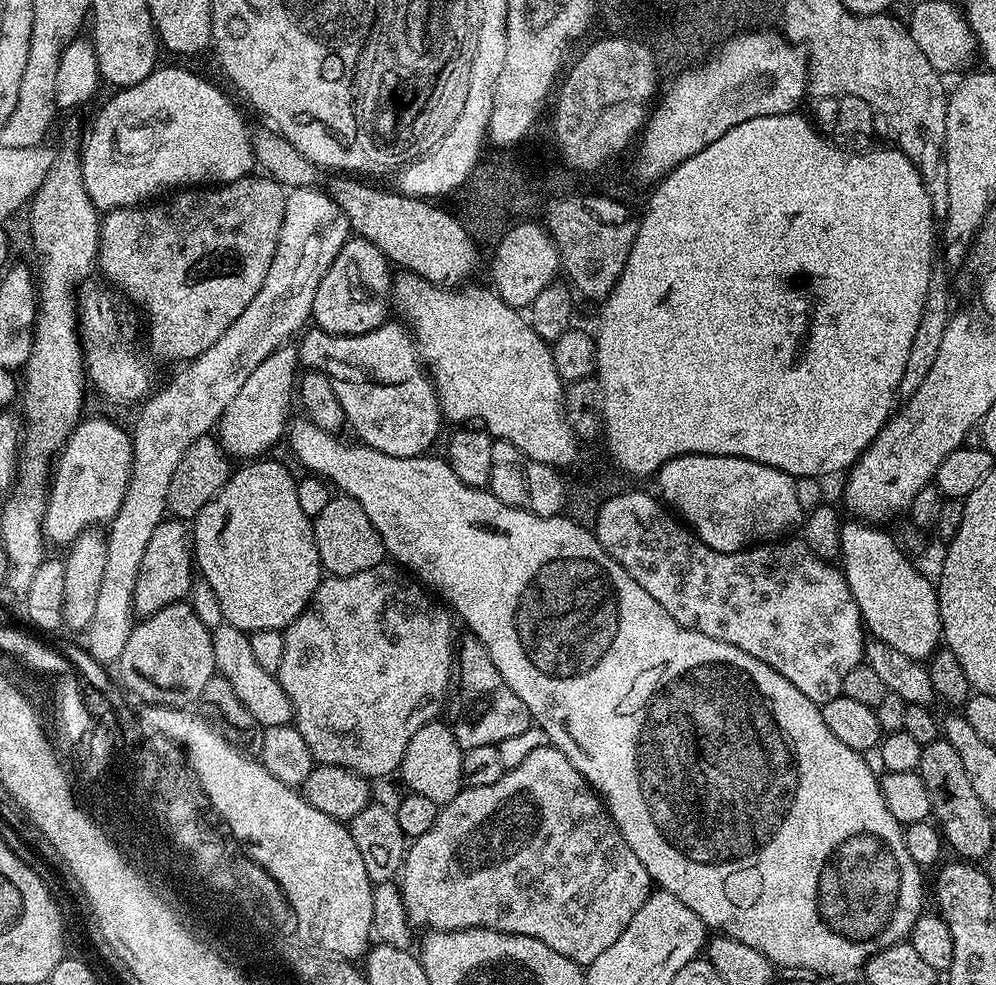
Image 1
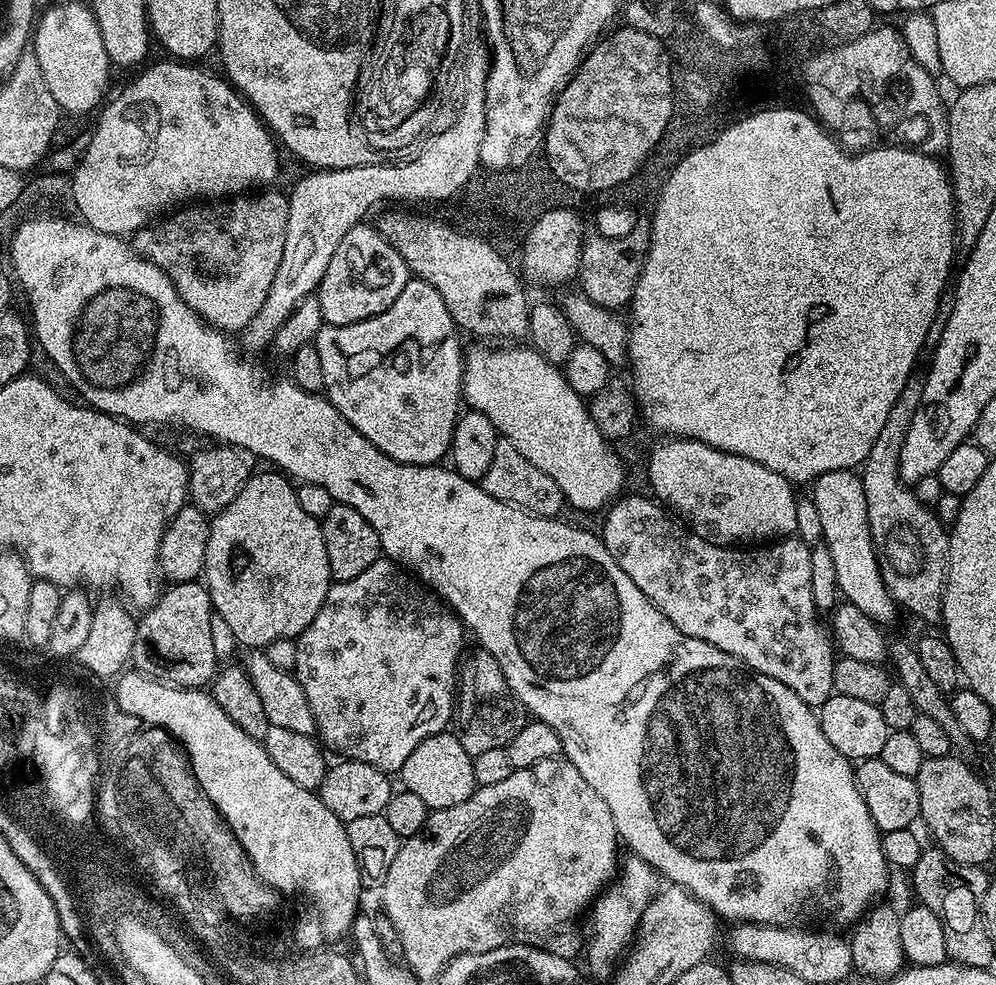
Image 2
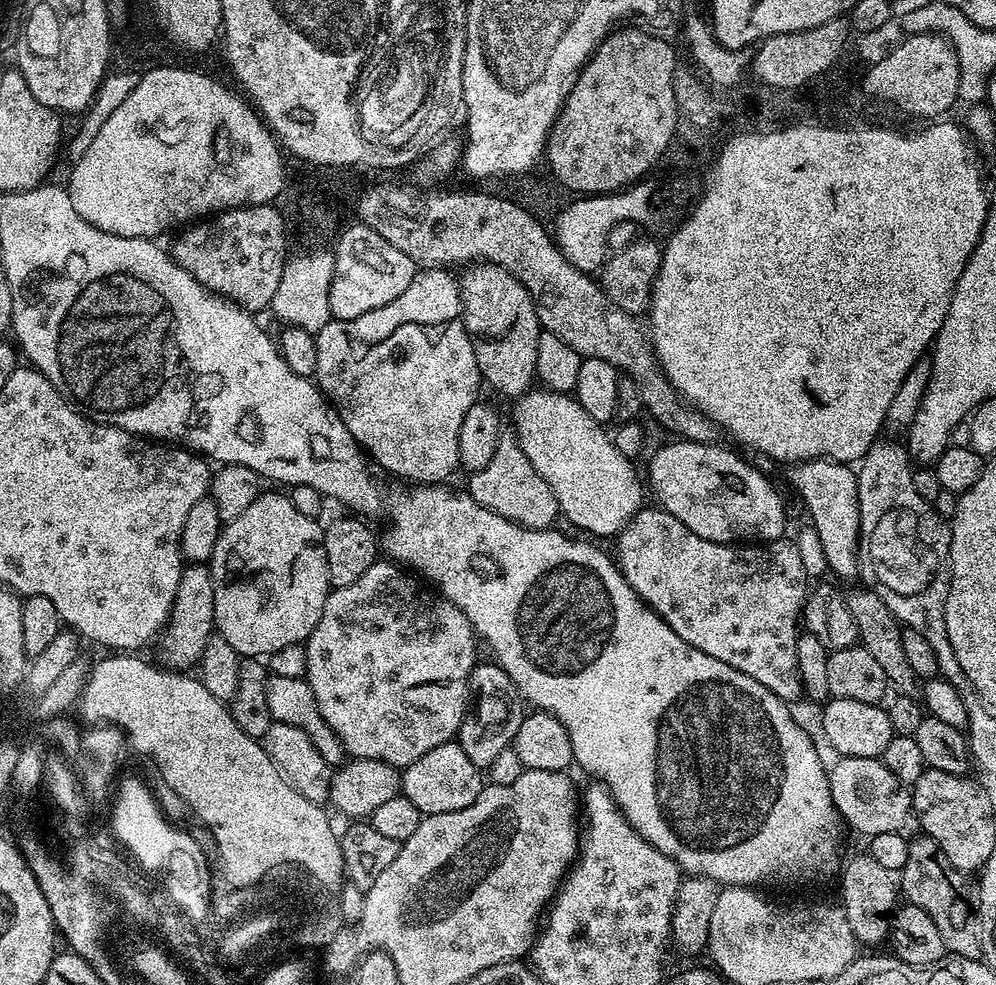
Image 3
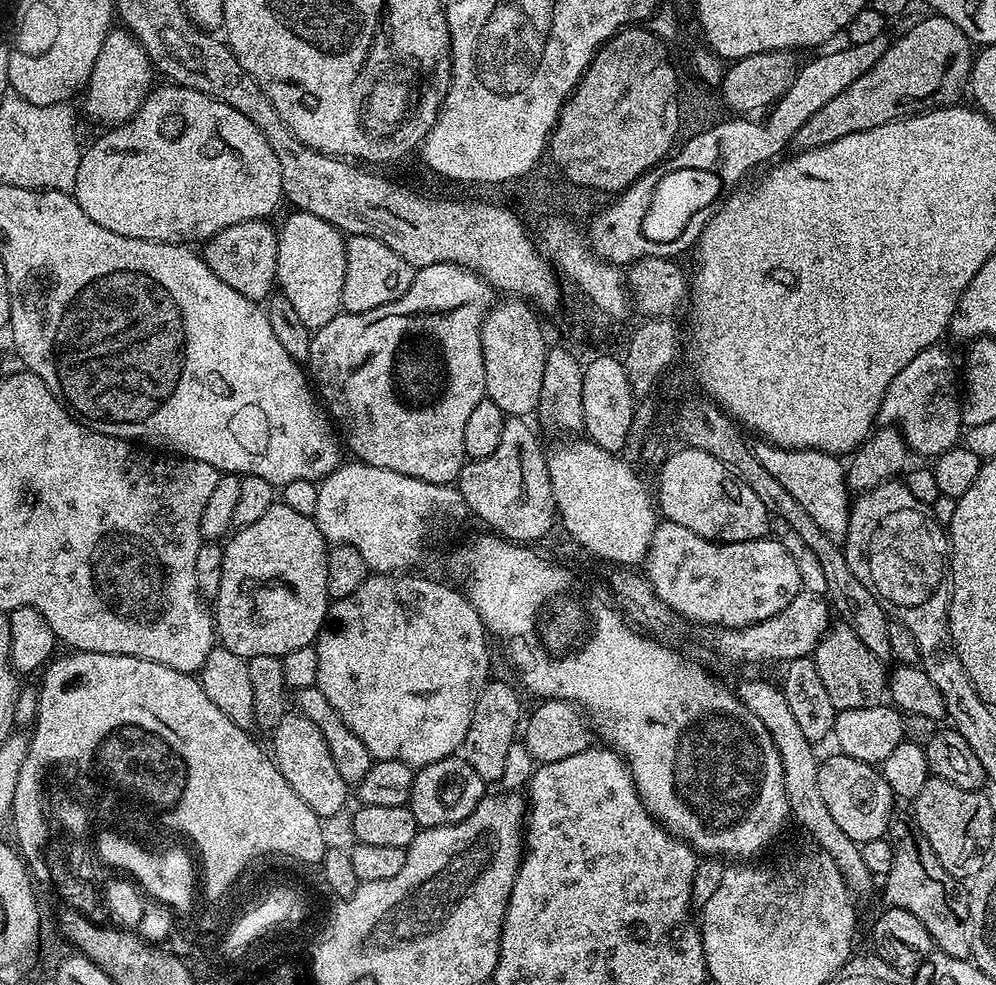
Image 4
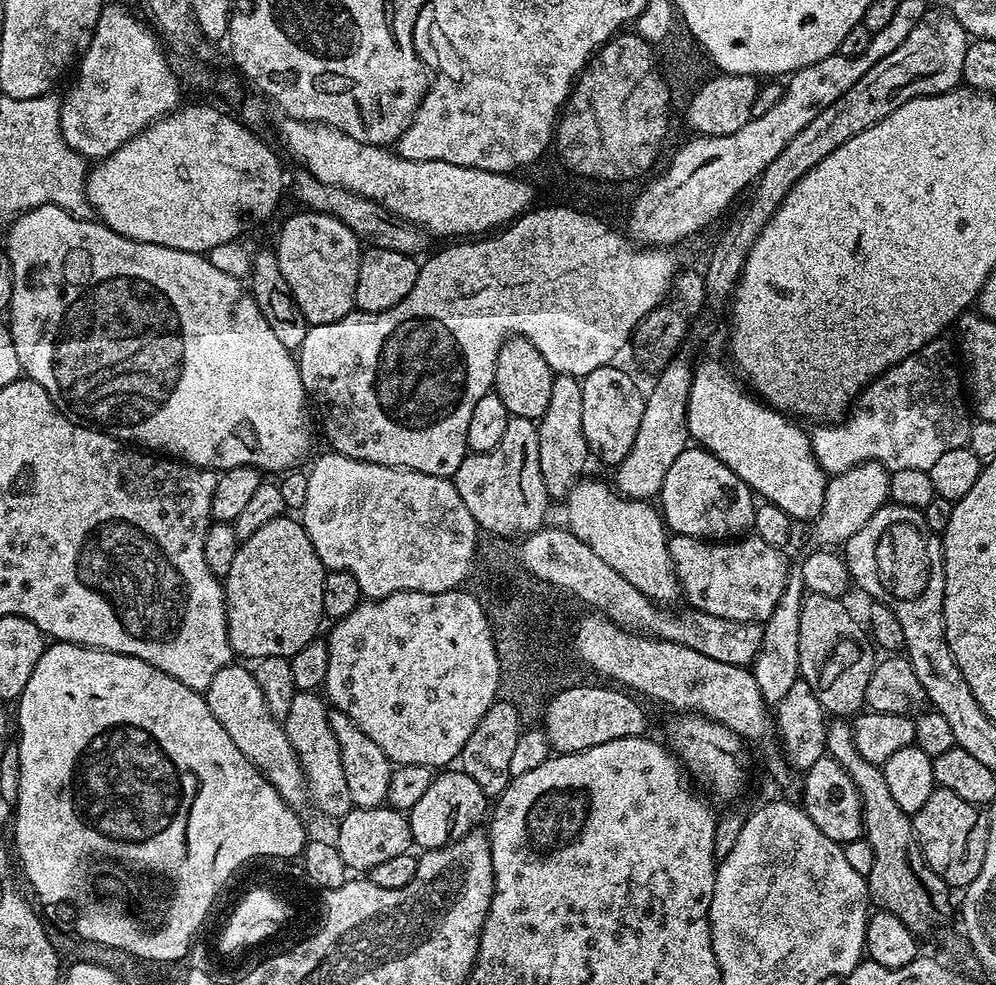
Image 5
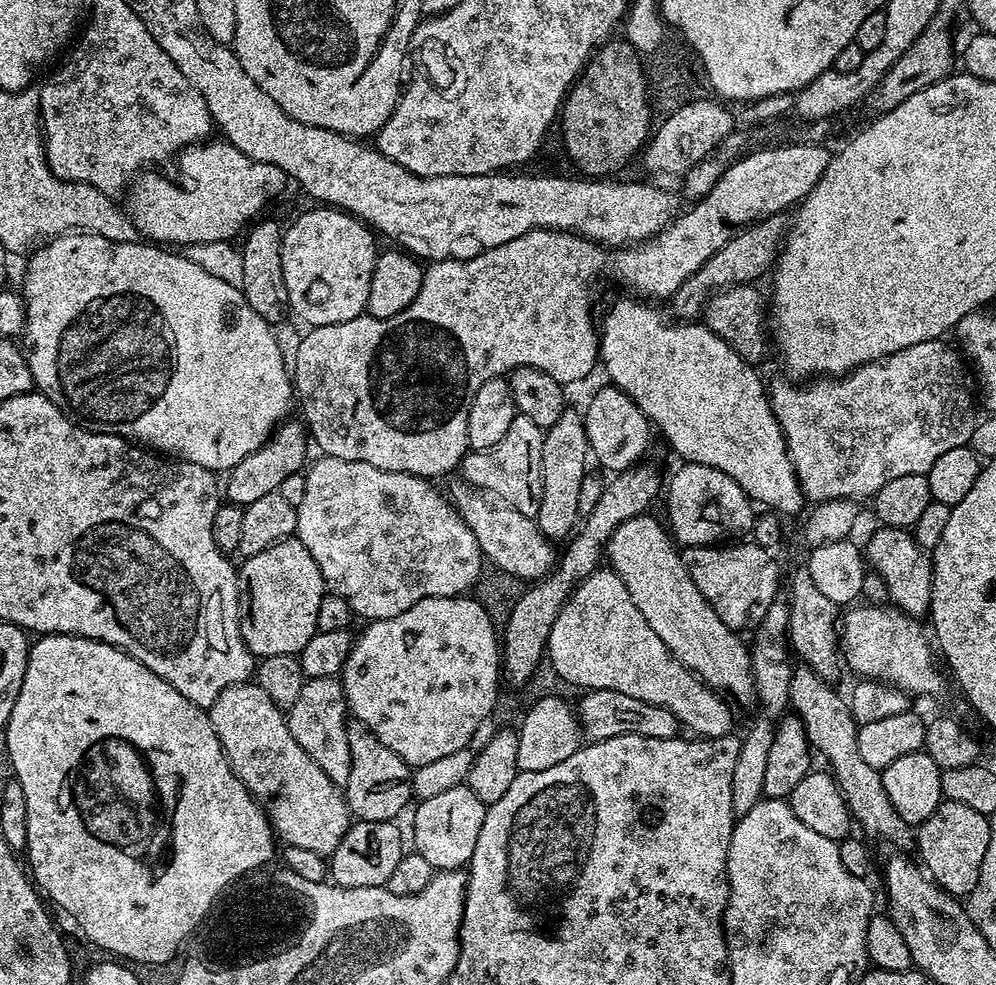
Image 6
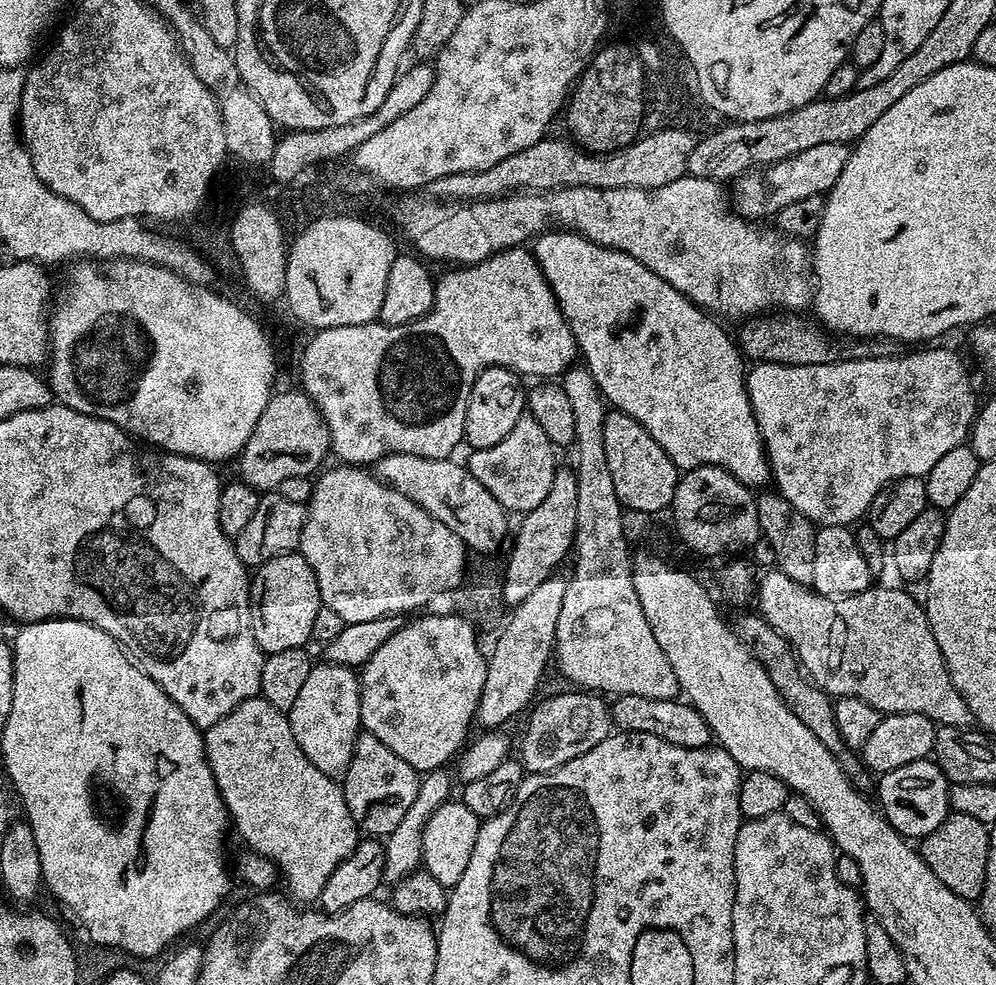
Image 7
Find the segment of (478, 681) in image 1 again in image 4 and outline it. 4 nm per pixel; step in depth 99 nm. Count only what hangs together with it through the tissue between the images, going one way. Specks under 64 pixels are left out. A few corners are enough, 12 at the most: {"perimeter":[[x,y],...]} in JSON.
{"perimeter":[[493,679],[480,691],[462,755],[499,782],[522,728],[520,696]]}

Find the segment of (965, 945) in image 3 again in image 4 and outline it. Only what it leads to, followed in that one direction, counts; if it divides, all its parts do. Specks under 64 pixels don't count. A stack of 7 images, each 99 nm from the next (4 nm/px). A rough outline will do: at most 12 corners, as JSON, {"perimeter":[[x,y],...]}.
{"perimeter":[[893,819],[884,896],[947,956],[972,954],[968,892],[911,819]]}

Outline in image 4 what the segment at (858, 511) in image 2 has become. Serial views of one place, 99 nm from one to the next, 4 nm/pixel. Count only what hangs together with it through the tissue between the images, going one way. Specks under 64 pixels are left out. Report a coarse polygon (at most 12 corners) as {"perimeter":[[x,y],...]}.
{"perimeter":[[760,442],[758,462],[843,541],[850,489],[829,452]]}

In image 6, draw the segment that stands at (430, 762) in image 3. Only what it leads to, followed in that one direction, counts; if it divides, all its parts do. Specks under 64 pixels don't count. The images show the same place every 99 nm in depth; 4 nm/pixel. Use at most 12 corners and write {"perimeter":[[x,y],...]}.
{"perimeter":[[454,786],[415,805],[415,851],[434,870],[472,860],[488,809]]}

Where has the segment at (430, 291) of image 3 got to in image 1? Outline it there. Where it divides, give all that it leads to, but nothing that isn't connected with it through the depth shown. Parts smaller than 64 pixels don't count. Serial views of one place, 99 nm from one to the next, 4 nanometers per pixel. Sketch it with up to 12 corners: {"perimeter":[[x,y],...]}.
{"perimeter":[[403,323],[309,327],[300,363],[326,374],[374,450],[423,456],[440,399]]}

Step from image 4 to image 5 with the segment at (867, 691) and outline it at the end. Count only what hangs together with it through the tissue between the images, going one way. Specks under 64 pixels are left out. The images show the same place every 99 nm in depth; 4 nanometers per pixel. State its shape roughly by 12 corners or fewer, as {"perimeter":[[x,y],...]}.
{"perimeter":[[805,595],[801,677],[832,718],[865,707],[878,652],[843,599]]}

